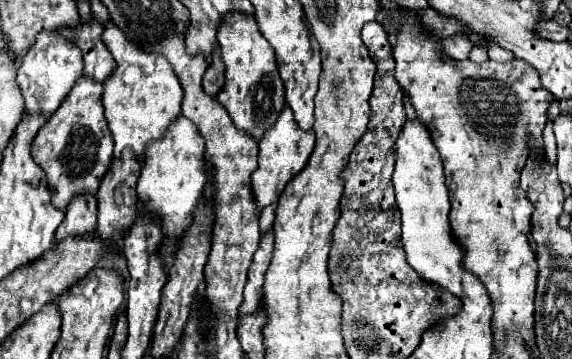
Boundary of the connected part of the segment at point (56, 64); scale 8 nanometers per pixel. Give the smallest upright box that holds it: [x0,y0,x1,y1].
[17,32,83,118]

